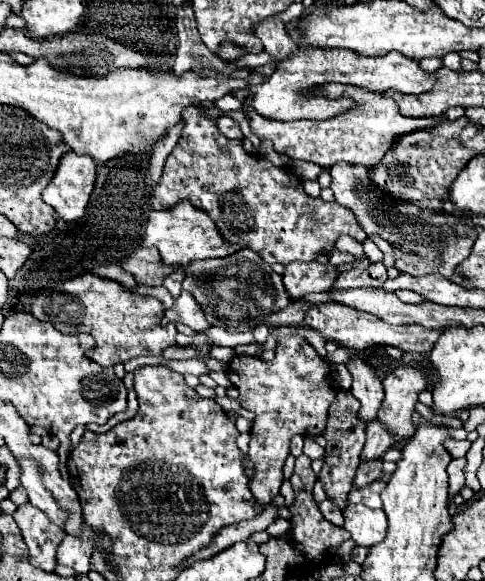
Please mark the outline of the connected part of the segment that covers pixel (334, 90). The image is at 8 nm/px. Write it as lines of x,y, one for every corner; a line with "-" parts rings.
326,84
316,86
310,94
326,94
326,98
342,98
348,92
350,100
354,100
354,110
348,110
346,114
336,114
334,118
326,118
322,122
312,120
296,120
296,122
274,122
272,118
262,118
246,102
242,104
242,112
246,114
250,122
252,134
256,134
260,140
272,140
274,150
280,154
286,154
292,160
306,160
314,162
318,166
330,168
336,162
344,160
350,164
360,166
374,166
382,160
386,150
392,146
392,142
408,132
430,128
444,120
440,118
406,118
398,112
398,106
392,98
386,98
378,92
366,92
358,90
356,86
342,86
342,84

